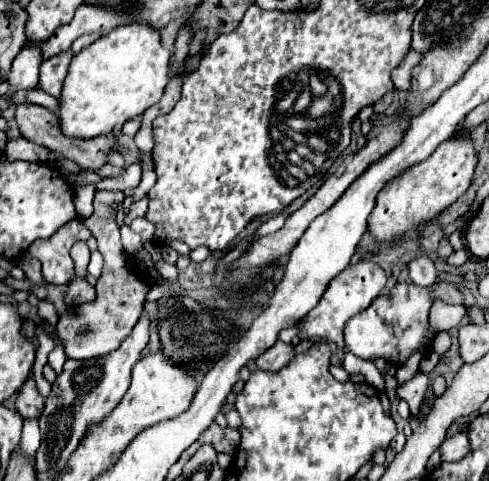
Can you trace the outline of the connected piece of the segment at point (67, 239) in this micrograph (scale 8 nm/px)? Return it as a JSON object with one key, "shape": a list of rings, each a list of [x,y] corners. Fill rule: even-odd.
{"shape":[[[71,220],[69,224],[61,226],[47,240],[35,240],[27,254],[35,256],[41,262],[43,280],[49,284],[67,284],[73,278],[73,260],[69,250],[79,240],[89,240],[93,234],[79,222]]]}

